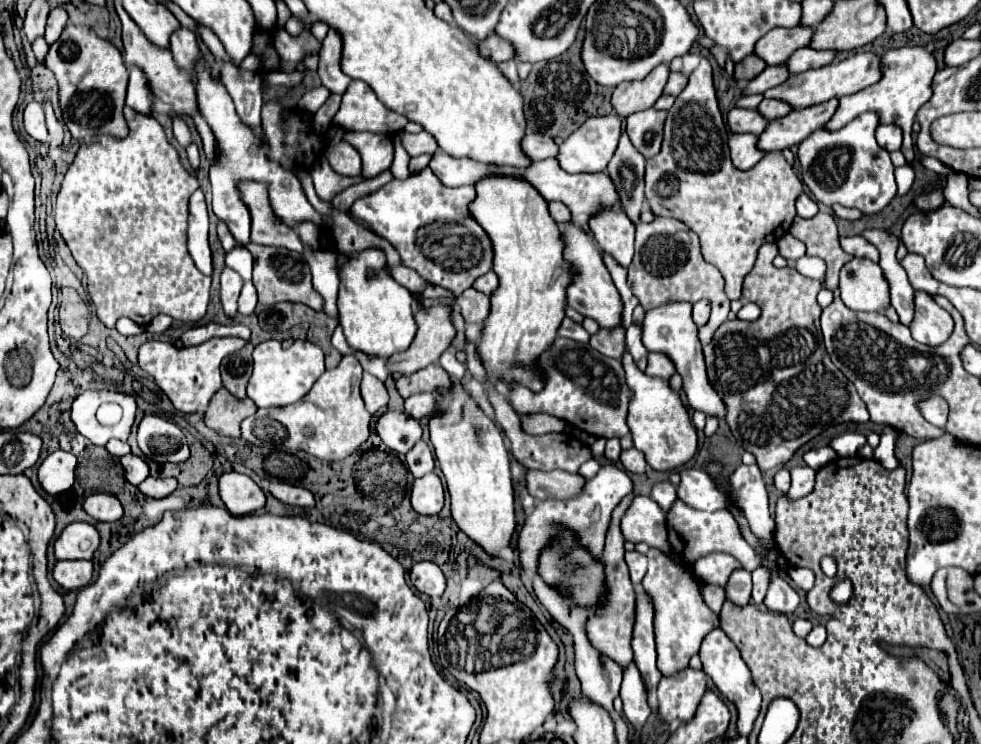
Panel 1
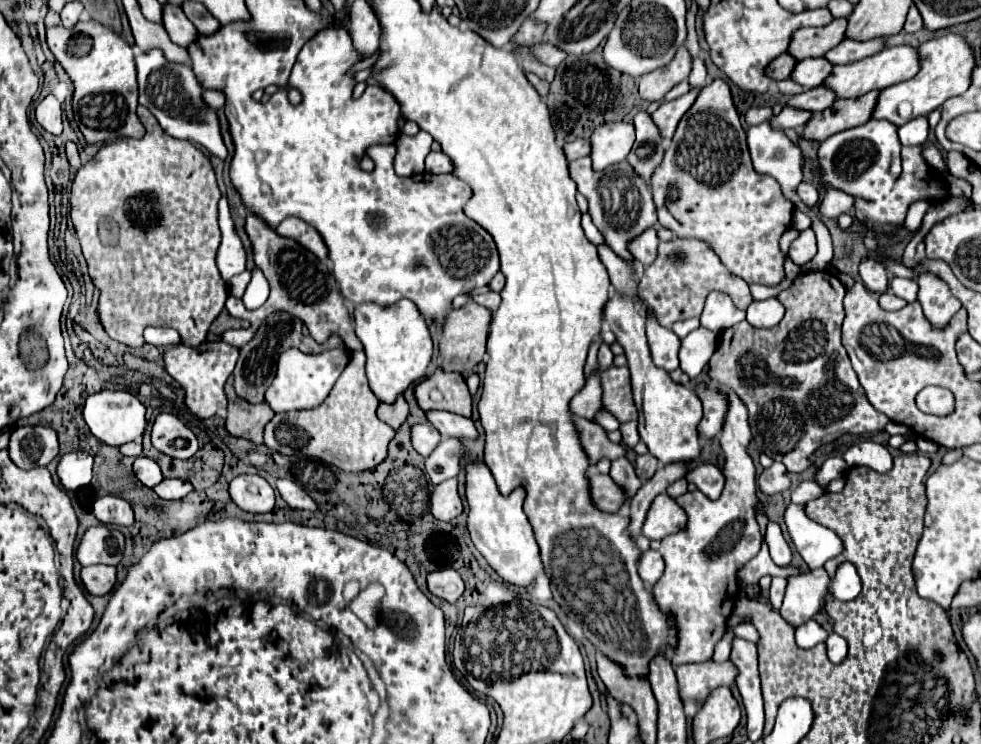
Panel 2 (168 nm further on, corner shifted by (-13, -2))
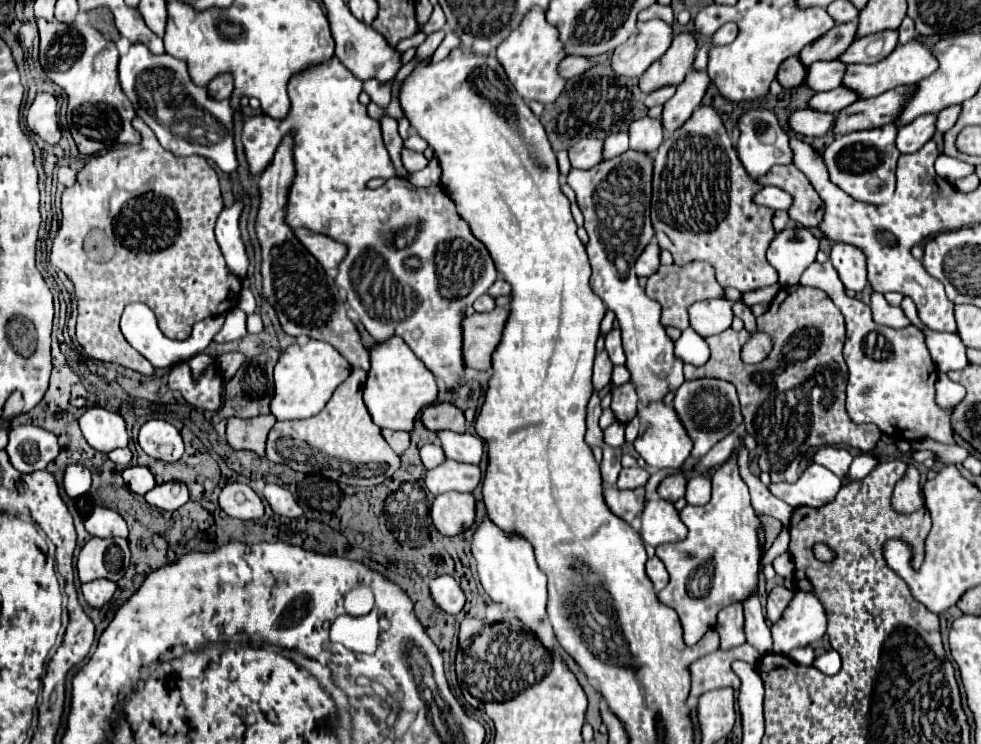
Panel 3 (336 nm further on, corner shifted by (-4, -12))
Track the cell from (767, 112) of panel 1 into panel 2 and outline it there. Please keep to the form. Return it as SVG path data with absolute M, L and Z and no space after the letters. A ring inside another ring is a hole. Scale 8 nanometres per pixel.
M817 86L811 90L805 90L803 94L797 94L789 100L789 106L801 108L801 110L811 110L811 112L823 112L837 100L835 92L829 86Z

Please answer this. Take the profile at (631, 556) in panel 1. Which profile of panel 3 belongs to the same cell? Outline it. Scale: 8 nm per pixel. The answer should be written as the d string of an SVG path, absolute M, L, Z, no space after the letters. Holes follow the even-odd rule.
M656 556L646 562L646 574L648 574L648 578L652 580L656 592L660 592L660 590L668 584L668 572L666 572L664 564L662 564Z

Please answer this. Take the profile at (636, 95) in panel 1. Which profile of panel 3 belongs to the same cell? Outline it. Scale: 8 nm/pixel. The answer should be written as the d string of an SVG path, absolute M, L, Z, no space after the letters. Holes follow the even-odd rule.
M694 34L674 36L668 52L658 62L654 62L654 66L650 66L646 74L642 74L640 84L638 84L640 90L644 94L650 94L662 86L682 84L686 78L686 72L692 68L694 56L696 56Z

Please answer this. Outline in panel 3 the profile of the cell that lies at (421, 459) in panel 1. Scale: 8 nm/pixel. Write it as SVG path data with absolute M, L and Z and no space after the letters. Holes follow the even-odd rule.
M446 458L440 466L426 472L424 482L434 496L448 490L472 492L480 482L480 468L474 464L466 464L466 462L460 464Z

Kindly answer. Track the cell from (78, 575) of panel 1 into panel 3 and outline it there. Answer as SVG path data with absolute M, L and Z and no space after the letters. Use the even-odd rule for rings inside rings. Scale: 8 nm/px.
M102 578L82 584L84 600L94 608L100 608L100 606L108 604L110 598L114 596L114 592L116 592L116 584L110 582L110 580L102 580Z

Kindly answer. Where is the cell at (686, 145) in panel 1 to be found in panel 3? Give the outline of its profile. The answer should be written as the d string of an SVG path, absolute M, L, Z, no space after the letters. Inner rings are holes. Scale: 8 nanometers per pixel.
M702 104L688 122L678 128L656 152L654 156L654 174L652 174L652 226L654 236L660 242L660 248L666 248L676 264L688 264L692 260L706 260L716 270L716 280L724 288L736 288L742 294L758 288L766 288L778 284L778 272L770 266L766 258L766 250L774 240L772 216L774 210L768 206L758 206L752 202L754 194L764 186L748 176L744 170L728 130L714 110L712 104Z

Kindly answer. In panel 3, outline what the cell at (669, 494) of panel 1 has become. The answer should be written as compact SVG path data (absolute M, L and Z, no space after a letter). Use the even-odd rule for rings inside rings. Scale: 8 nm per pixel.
M674 474L674 476L668 476L660 486L658 486L658 494L660 498L668 500L668 502L676 502L678 498L684 496L684 490L686 490L686 478L682 474Z

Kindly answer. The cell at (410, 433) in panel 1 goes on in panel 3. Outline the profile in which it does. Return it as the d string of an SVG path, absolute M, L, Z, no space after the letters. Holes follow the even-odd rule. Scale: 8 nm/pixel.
M424 444L420 448L420 460L426 468L434 468L444 460L444 452L438 444Z

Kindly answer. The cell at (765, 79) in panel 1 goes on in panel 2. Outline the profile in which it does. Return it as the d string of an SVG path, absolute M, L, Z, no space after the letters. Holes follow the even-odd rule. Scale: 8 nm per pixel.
M807 58L795 66L791 78L799 82L803 88L815 88L821 86L831 72L833 72L833 64L827 58Z

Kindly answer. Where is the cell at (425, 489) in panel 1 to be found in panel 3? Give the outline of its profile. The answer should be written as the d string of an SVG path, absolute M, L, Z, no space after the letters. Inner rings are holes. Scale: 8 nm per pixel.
M444 492L432 502L432 522L444 536L456 536L474 522L474 496L462 492Z

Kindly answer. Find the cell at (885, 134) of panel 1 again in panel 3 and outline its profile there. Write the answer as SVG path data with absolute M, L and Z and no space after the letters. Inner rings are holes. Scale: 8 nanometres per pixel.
M926 114L926 116L916 118L914 122L898 128L898 136L896 136L898 150L902 154L912 154L912 152L920 150L934 136L934 122L936 122L936 116Z

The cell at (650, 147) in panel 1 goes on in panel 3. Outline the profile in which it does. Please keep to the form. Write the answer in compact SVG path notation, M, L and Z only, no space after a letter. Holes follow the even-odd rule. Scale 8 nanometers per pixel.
M690 70L686 80L678 86L676 94L664 104L660 122L664 126L666 132L674 132L678 130L696 110L696 106L700 104L706 88L710 84L710 78L706 72L696 72Z

